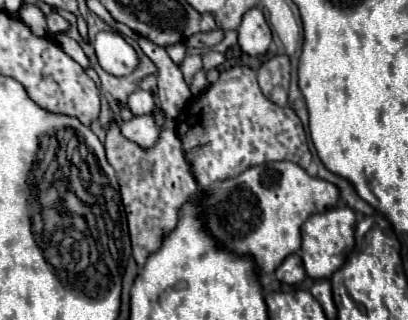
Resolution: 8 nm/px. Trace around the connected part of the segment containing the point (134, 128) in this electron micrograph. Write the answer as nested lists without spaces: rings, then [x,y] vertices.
[[[154,113],[134,115],[130,121],[122,125],[122,133],[130,141],[142,145],[144,149],[150,149],[150,145],[154,145],[154,141],[158,139],[158,125],[154,119]]]

